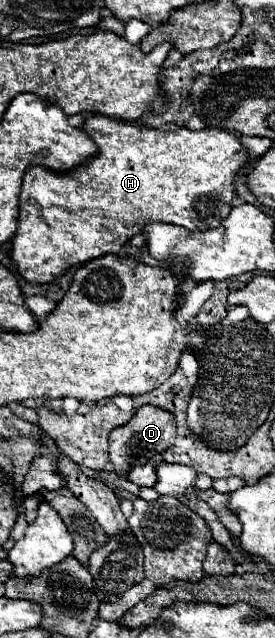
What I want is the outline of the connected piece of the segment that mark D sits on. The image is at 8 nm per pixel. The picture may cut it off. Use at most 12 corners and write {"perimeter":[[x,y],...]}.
{"perimeter":[[141,406],[109,434],[119,476],[175,442],[169,410]]}

